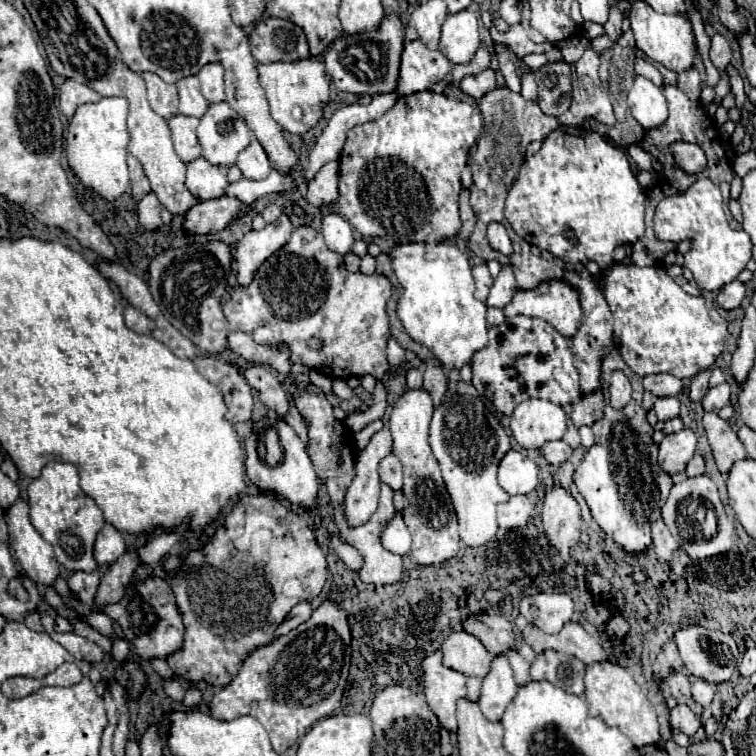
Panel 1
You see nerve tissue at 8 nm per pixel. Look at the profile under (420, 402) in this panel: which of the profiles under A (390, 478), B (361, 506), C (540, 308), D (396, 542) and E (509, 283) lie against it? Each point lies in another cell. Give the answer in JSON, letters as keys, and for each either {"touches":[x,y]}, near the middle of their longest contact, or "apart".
{"A":{"touches":[402,469]},"B":{"touches":[391,436]},"C":"apart","D":{"touches":[409,532]},"E":"apart"}

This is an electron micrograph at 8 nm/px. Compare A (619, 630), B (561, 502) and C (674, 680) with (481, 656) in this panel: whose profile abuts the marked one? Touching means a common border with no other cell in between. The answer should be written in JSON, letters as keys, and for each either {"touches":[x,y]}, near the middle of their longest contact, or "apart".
{"A":"apart","B":"apart","C":"apart"}

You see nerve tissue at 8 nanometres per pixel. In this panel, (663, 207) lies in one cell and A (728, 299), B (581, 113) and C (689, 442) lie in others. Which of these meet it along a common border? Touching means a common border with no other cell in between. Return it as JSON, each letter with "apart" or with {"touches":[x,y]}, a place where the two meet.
{"A":{"touches":[728,282]},"B":"apart","C":"apart"}

